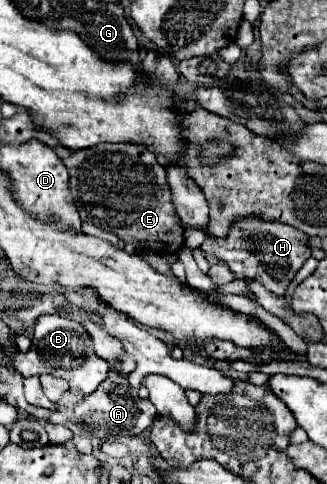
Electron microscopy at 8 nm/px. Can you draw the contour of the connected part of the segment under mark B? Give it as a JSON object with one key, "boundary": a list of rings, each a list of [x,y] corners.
{"boundary":[[[42,315],[42,317],[38,317],[36,329],[34,329],[32,347],[30,347],[28,353],[20,353],[18,355],[16,371],[22,377],[32,377],[32,375],[40,377],[44,373],[60,377],[60,379],[68,381],[68,385],[70,385],[68,391],[72,395],[76,395],[76,397],[92,395],[94,389],[110,373],[108,363],[104,359],[100,359],[92,351],[92,339],[90,339],[88,331],[78,321],[72,321],[72,319],[66,319],[66,317],[58,317],[58,315]]]}

